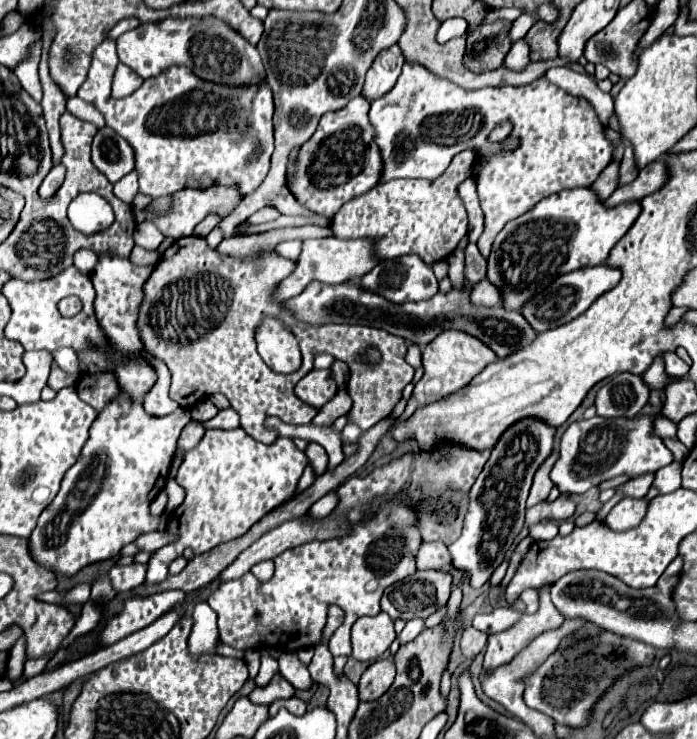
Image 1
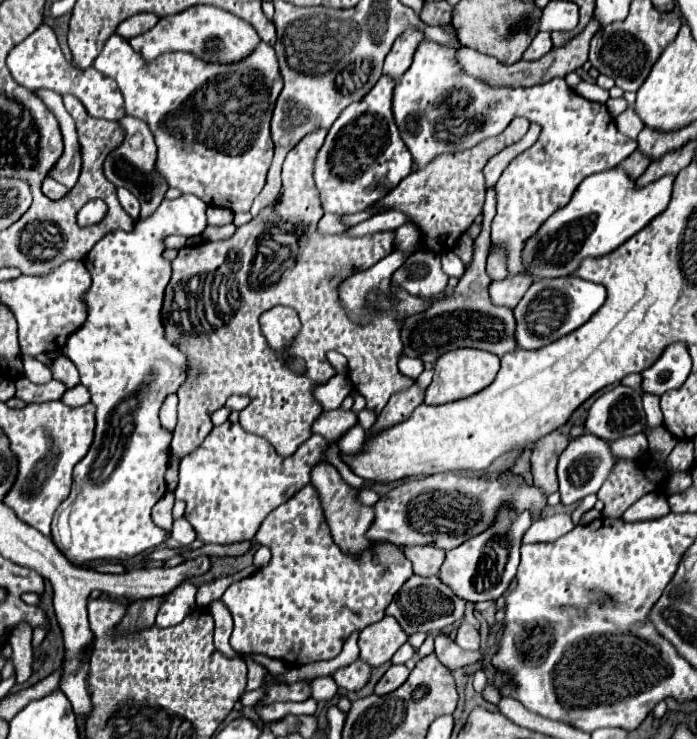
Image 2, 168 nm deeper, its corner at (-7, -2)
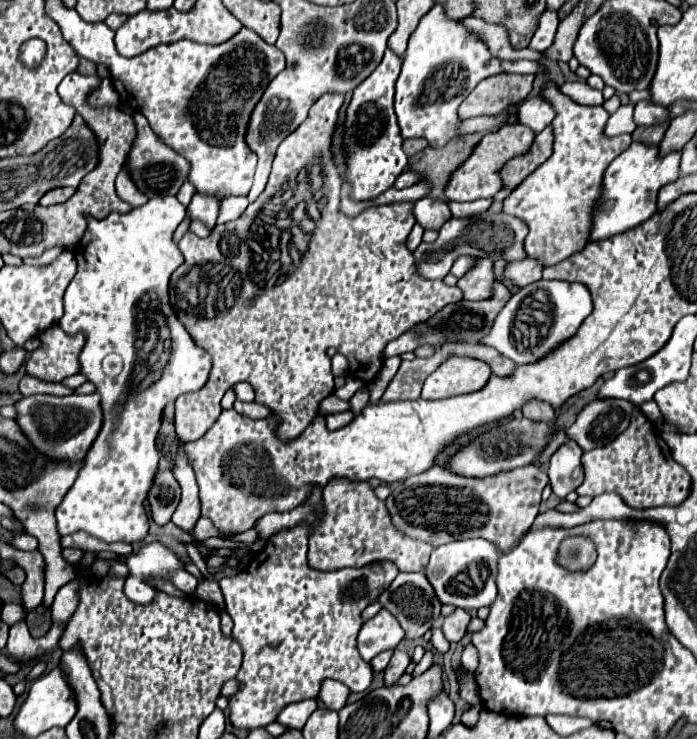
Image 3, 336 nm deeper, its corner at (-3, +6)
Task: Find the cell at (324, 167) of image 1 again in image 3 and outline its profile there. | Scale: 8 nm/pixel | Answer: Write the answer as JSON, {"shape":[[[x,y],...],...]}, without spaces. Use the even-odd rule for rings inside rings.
{"shape":[[[388,48],[384,60],[378,64],[372,76],[354,90],[352,102],[348,106],[344,136],[344,148],[348,152],[348,172],[344,174],[344,180],[352,184],[354,200],[370,200],[382,194],[394,184],[398,174],[402,174],[408,164],[394,114],[394,84],[400,74],[400,66],[402,58]]]}

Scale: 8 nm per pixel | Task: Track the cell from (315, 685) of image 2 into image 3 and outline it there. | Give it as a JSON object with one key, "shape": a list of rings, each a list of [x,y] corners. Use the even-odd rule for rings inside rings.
{"shape":[[[324,680],[322,682],[320,700],[324,702],[326,708],[332,708],[336,712],[342,710],[344,702],[348,700],[348,694],[350,694],[350,690],[342,682],[336,682],[336,680]]]}

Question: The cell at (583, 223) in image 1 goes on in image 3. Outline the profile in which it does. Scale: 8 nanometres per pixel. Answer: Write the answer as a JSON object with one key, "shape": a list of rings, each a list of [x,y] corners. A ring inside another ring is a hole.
{"shape":[[[634,140],[606,170],[604,176],[604,190],[602,200],[612,200],[612,210],[596,210],[594,228],[590,234],[590,240],[604,240],[608,236],[626,232],[644,220],[648,220],[656,212],[656,194],[664,184],[670,184],[678,180],[680,176],[680,152],[670,152],[666,156],[660,156],[658,146],[648,146],[644,142]]]}

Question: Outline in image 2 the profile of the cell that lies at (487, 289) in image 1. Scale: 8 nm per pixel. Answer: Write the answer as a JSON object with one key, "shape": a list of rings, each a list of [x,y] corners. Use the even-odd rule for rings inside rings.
{"shape":[[[518,274],[518,276],[508,276],[504,280],[498,280],[498,282],[492,282],[488,292],[490,292],[490,300],[492,304],[498,304],[498,306],[508,306],[508,308],[514,308],[522,296],[526,294],[526,290],[530,288],[534,280],[530,276],[524,276],[524,274]]]}

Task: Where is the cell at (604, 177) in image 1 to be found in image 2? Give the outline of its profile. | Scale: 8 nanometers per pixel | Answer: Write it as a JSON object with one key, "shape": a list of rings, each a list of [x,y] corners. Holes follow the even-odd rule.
{"shape":[[[636,150],[630,158],[626,158],[626,160],[624,160],[622,164],[618,164],[616,168],[628,172],[628,176],[630,176],[632,180],[636,180],[636,178],[648,168],[648,164],[650,164],[650,160],[648,160],[646,156],[642,156],[642,154]]]}

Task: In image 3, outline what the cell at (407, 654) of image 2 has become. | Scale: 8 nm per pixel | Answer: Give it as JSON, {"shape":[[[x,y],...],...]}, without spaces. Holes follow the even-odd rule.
{"shape":[[[386,650],[386,652],[380,652],[378,656],[374,656],[372,658],[372,670],[378,674],[378,672],[382,672],[386,666],[388,666],[388,662],[390,662],[390,656],[392,656],[392,652],[390,650]]]}

